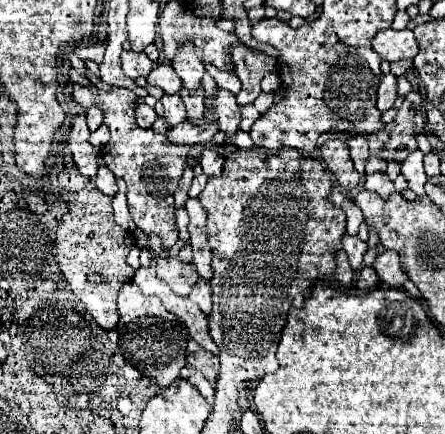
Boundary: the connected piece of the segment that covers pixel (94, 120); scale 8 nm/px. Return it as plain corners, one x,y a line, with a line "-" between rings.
91,107
87,111
87,125
89,125
89,131
97,131
103,125
103,113
99,107

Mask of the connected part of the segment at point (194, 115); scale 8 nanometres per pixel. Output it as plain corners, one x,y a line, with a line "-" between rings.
199,87
195,93
187,93
187,91
181,91
179,93
181,95
181,99
183,99
183,103
185,103
185,107
187,107
187,117
189,117
189,121
199,121
201,117
203,117
203,111
205,111
205,91
203,91
203,87

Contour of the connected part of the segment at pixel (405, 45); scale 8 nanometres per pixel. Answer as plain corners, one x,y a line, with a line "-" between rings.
385,29
373,37
373,49
379,53
381,59
393,63
399,59
413,59
417,55
417,39
413,31
403,29

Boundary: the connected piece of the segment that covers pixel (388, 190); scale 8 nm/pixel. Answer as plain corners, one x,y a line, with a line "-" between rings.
373,173
373,175
369,175
365,179
365,189
367,191
375,191
375,193
379,193
385,199
395,191
393,181
387,177
387,173

